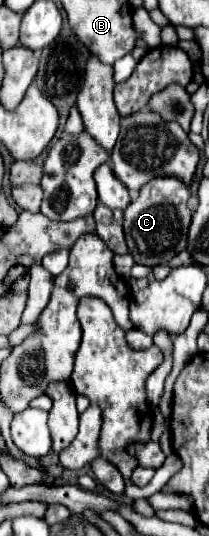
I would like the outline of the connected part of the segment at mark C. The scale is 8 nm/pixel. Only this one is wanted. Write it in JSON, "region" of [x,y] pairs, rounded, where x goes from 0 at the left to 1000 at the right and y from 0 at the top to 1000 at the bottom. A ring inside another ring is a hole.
{"region":[[[737,332],[670,351],[670,366],[593,392],[603,455],[660,493],[794,493],[890,463],[890,440],[919,407],[890,381],[900,369],[909,354],[852,332]]]}

